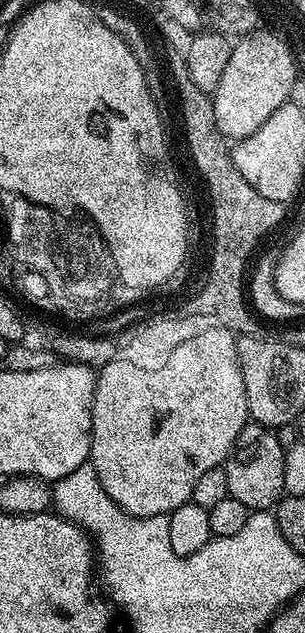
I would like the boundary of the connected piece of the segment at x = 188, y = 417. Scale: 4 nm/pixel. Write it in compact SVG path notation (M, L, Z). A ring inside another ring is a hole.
M209 332L209 336L189 340L189 344L185 344L185 348L181 348L181 352L177 352L177 356L173 356L173 360L169 360L161 372L141 372L141 368L129 368L129 364L112 361L96 373L93 386L93 441L89 447L89 460L97 471L103 490L124 512L130 512L132 516L168 516L179 506L192 501L195 482L199 482L199 477L207 474L207 470L224 465L249 419L249 403L243 386L235 336L225 336L225 332Z

